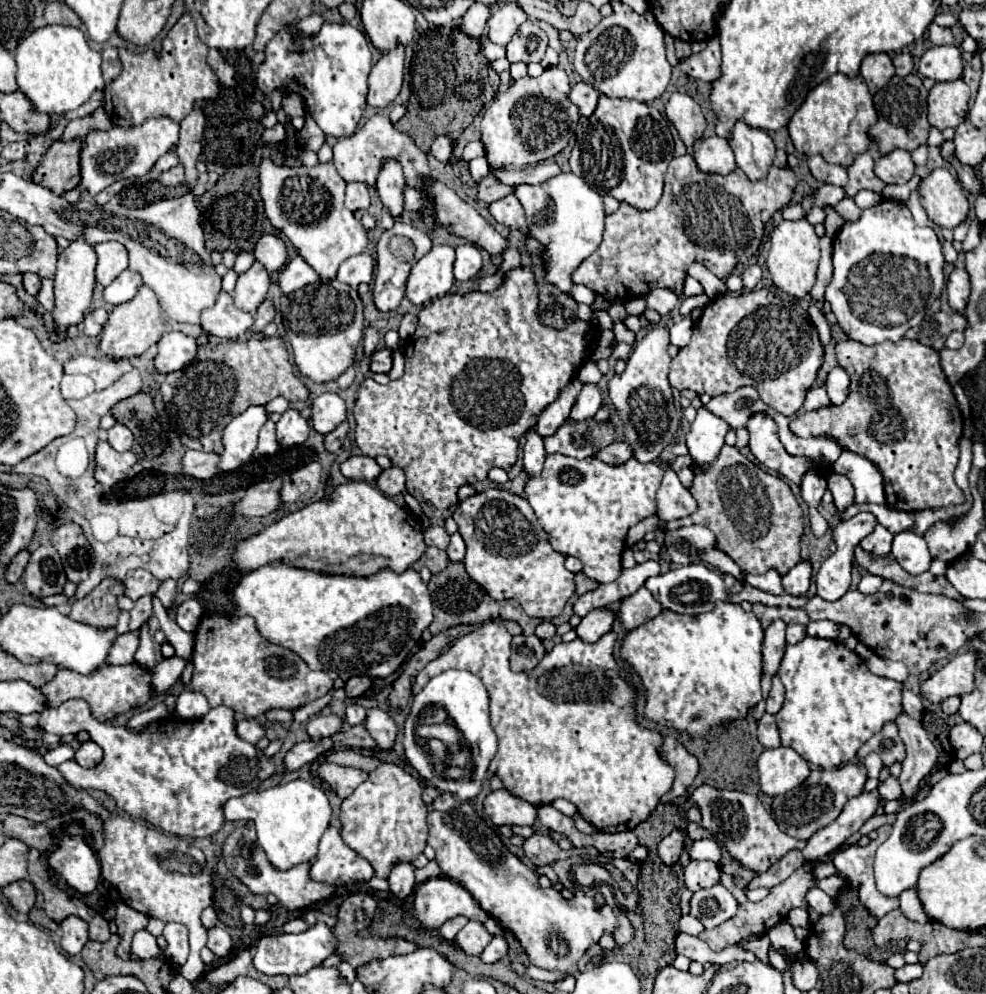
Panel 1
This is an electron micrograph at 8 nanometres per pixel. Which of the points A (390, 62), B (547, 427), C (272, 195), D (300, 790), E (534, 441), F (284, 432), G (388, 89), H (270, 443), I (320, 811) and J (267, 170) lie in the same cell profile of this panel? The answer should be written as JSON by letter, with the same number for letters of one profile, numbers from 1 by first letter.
{"A":1,"B":2,"C":3,"D":4,"E":5,"F":6,"G":1,"H":7,"I":4,"J":3}

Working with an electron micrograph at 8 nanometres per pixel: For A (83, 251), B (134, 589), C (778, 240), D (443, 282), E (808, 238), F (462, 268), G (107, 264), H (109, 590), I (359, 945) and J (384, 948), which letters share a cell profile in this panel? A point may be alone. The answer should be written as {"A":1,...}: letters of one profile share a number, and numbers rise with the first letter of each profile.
{"A":1,"B":2,"C":3,"D":4,"E":3,"F":5,"G":6,"H":7,"I":8,"J":8}

